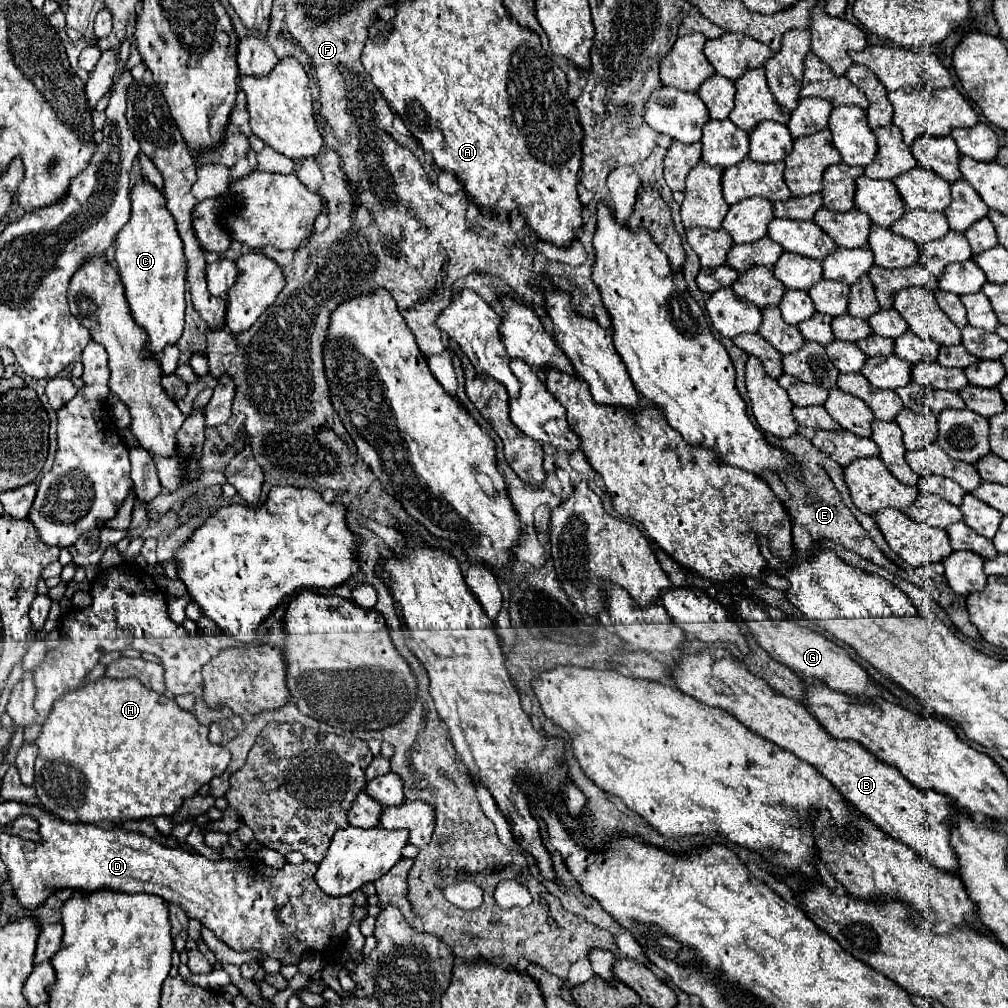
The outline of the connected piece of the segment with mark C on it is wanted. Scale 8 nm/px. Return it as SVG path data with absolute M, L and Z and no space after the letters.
M141 178L133 190L131 190L131 220L127 222L127 226L121 228L121 232L117 234L117 252L115 252L115 262L119 266L119 274L125 286L125 296L131 308L131 314L135 318L135 322L145 328L149 342L147 342L147 350L151 352L161 352L167 344L175 344L183 332L183 316L185 316L185 254L183 254L183 242L179 238L179 232L175 228L175 220L171 216L171 212L165 208L167 198L163 196L163 192L159 188L155 188L155 184L151 184L149 180Z

